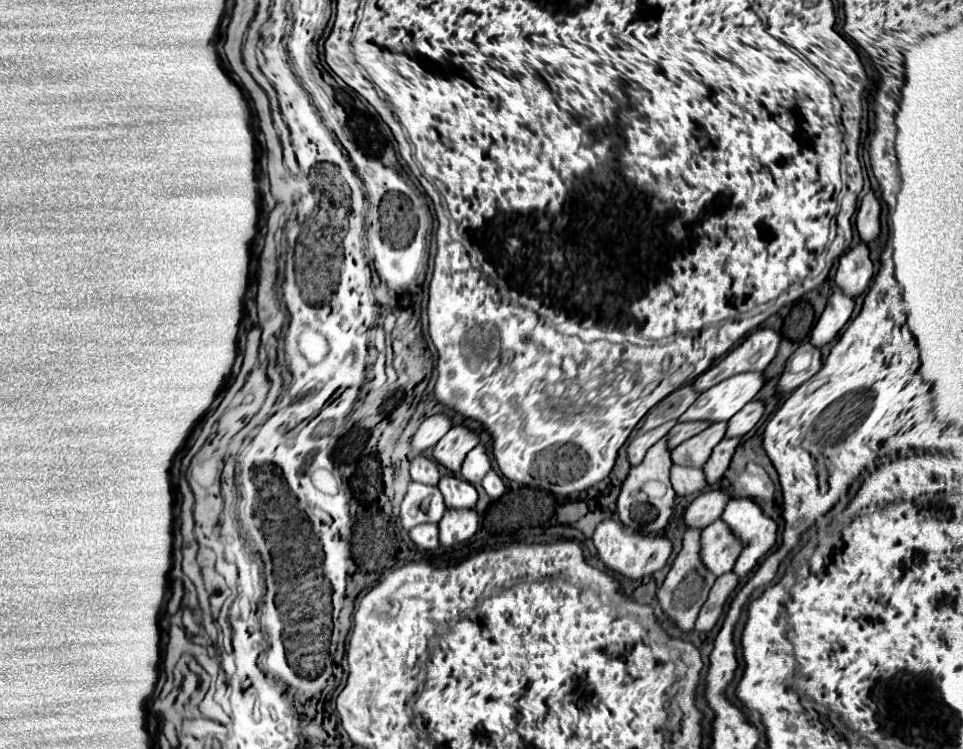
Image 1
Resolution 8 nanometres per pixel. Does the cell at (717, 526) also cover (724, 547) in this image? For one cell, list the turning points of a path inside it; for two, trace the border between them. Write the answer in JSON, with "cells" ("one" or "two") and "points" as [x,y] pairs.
{"cells":"one","points":[[724,536]]}

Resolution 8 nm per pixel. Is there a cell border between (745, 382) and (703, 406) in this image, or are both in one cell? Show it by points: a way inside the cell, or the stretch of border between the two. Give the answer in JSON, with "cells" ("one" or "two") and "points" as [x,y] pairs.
{"cells":"one","points":[[720,402],[713,402]]}

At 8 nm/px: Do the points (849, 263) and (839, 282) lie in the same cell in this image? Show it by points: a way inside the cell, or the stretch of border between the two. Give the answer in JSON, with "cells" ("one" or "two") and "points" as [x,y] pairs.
{"cells":"one","points":[[847,273]]}

